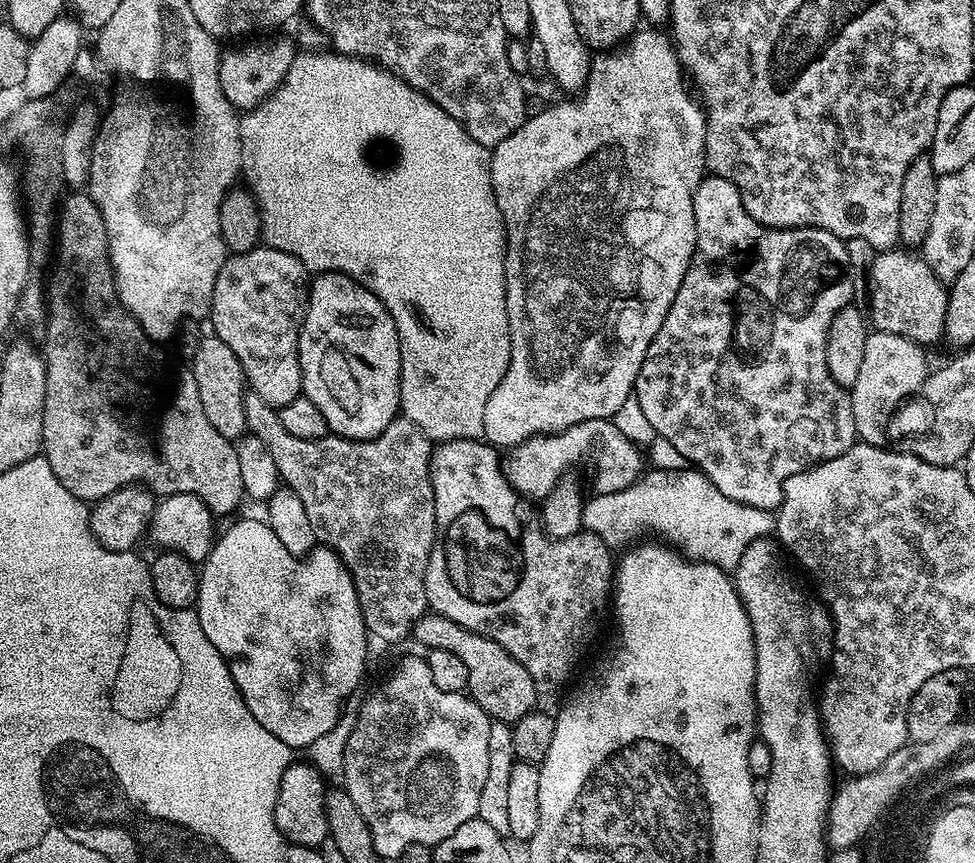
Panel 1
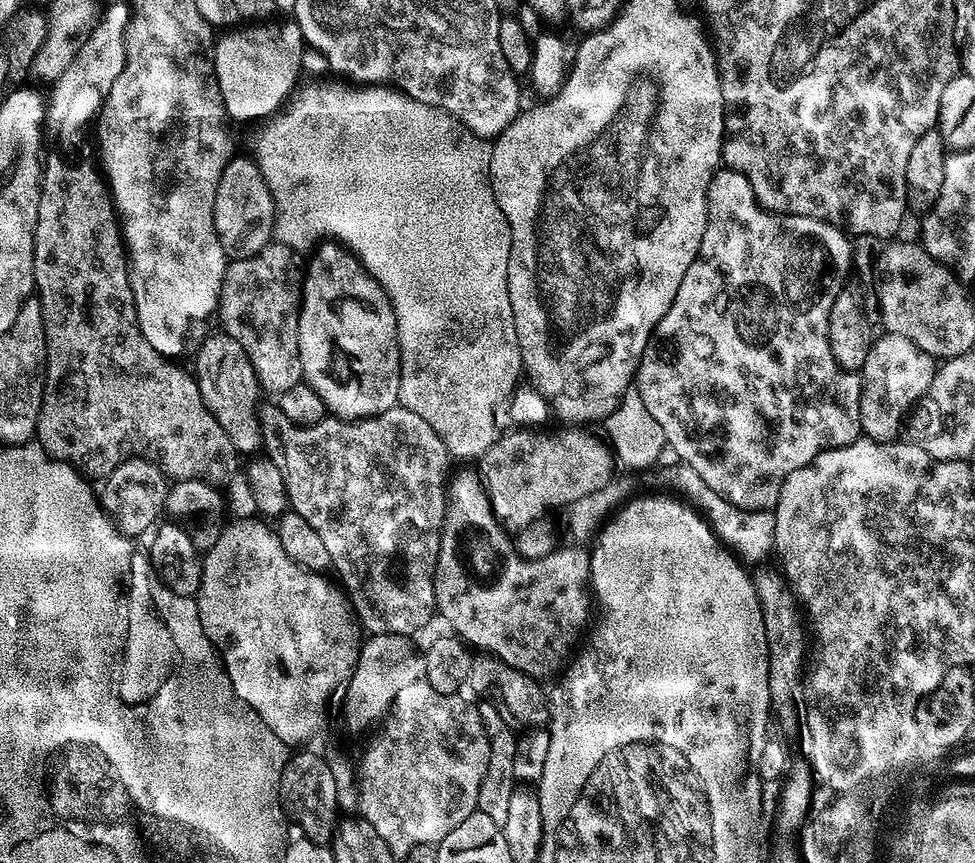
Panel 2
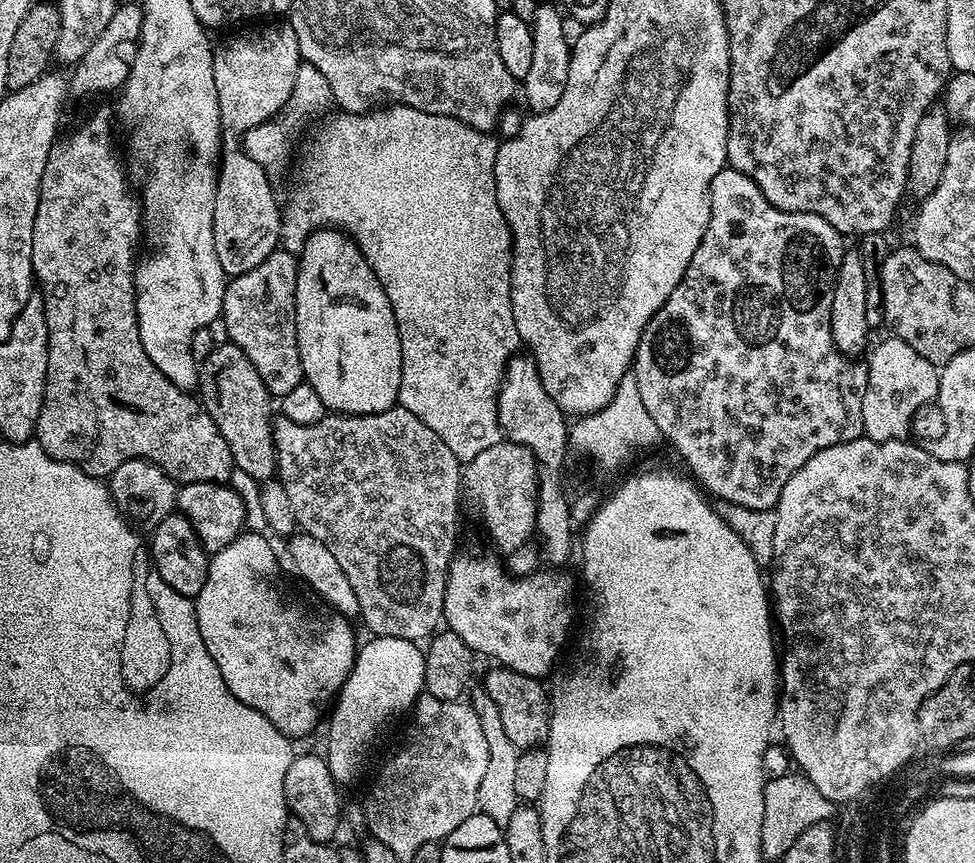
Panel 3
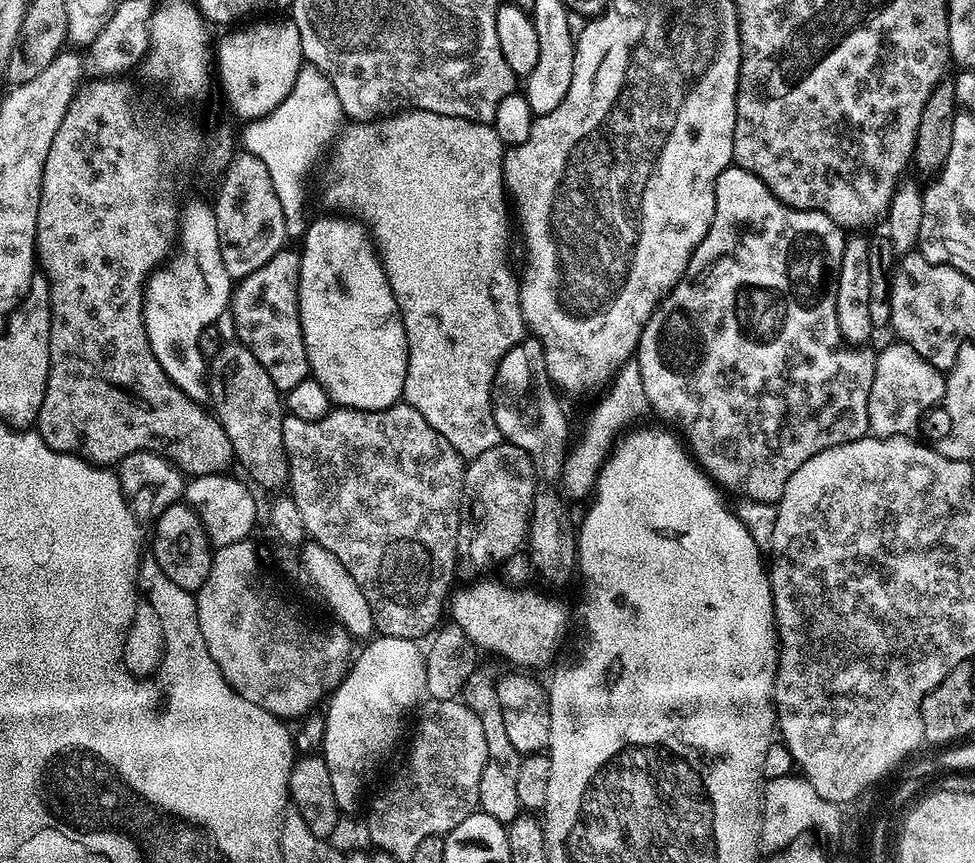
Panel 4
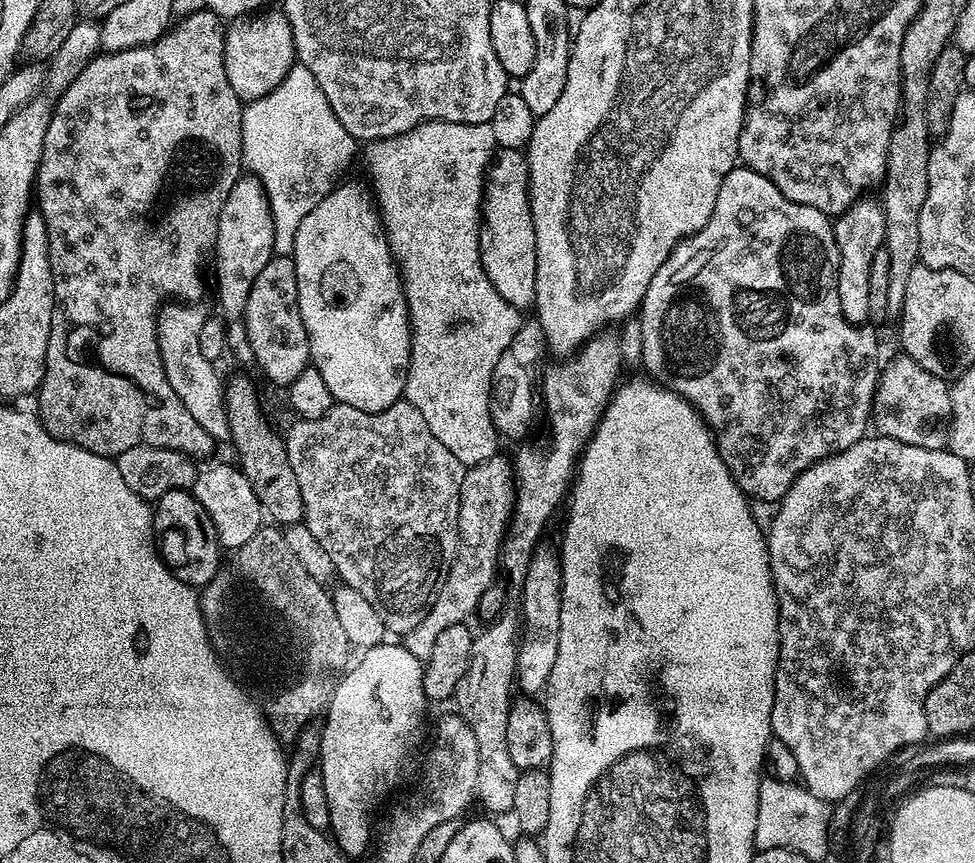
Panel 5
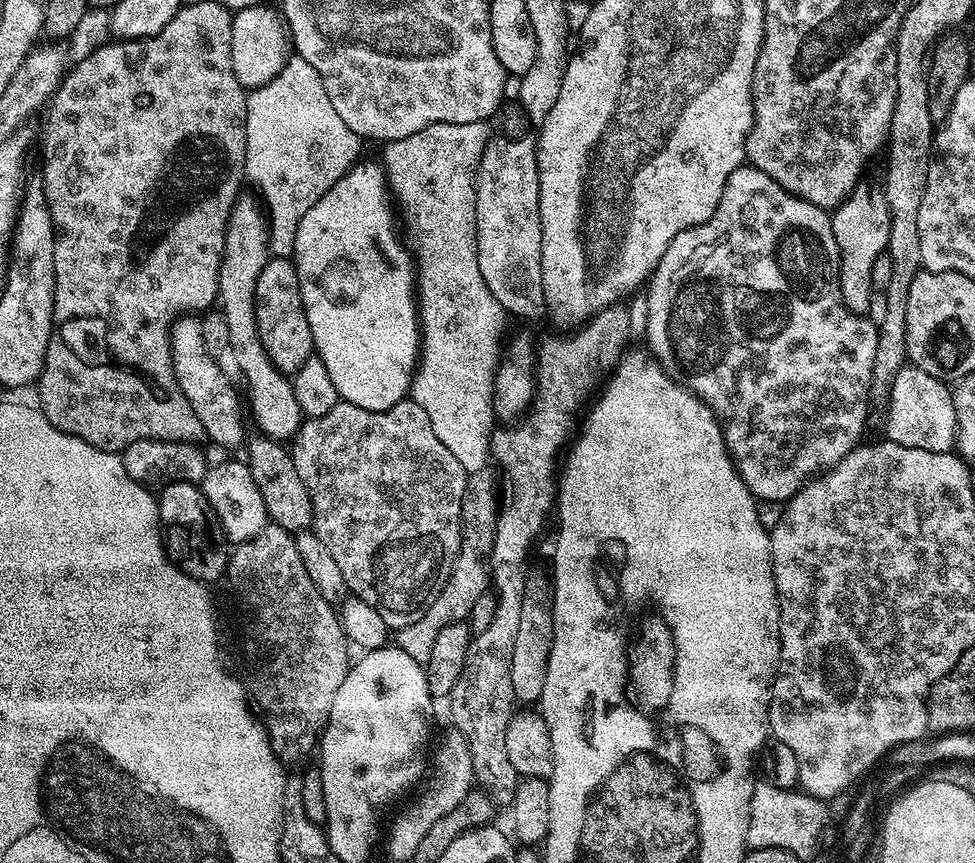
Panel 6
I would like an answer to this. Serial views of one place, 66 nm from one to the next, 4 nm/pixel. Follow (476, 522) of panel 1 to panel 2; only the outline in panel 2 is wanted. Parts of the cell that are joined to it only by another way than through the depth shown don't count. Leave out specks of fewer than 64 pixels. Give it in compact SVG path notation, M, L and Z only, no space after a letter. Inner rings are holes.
M475 471L460 472L456 477L451 477L446 488L446 507L444 509L444 529L440 531L440 549L438 550L438 562L436 563L436 577L434 577L434 594L436 595L436 611L439 619L444 619L449 624L451 631L468 646L479 650L484 654L491 654L496 659L518 670L527 676L533 676L535 680L547 681L547 676L552 676L573 655L572 647L580 640L580 631L588 624L588 611L594 608L594 600L590 595L590 581L592 578L592 557L587 551L580 548L557 547L555 552L546 554L537 560L528 560L516 552L515 543L510 539L509 533L502 527L501 521L492 511L492 502L488 497L483 480Z

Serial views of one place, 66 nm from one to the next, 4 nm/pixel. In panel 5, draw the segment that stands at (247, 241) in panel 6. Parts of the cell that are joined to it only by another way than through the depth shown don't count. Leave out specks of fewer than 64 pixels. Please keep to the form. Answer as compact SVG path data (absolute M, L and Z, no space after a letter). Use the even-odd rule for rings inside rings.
M251 174L241 175L240 180L234 182L230 198L226 198L226 206L222 206L222 214L218 218L214 257L216 256L216 300L221 308L219 311L225 321L236 320L236 324L227 325L227 351L233 352L244 364L251 365L254 359L250 338L246 338L246 326L240 321L244 318L250 286L254 286L254 278L262 274L262 266L266 266L266 262L272 260L273 246L274 222L260 179Z

